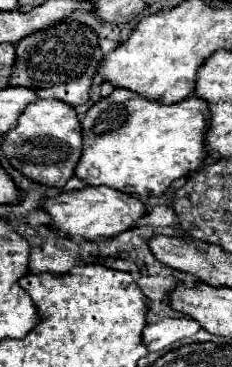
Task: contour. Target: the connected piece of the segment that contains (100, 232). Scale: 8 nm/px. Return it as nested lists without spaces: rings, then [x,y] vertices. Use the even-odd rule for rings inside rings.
[[[86,186],[82,190],[72,190],[72,192],[60,192],[56,196],[44,198],[42,210],[52,218],[50,222],[52,230],[62,232],[66,236],[82,236],[86,240],[112,238],[132,228],[146,214],[144,204],[138,198],[112,188],[92,188],[92,186]]]

